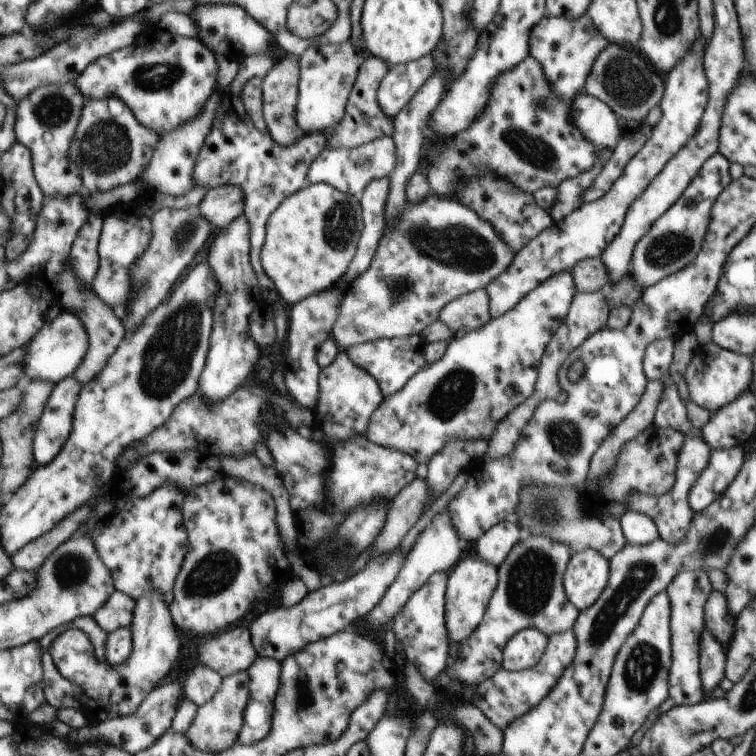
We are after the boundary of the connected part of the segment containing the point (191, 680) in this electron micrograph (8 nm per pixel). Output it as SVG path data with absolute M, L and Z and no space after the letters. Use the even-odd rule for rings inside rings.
M196 663L181 681L183 685L183 696L201 707L205 702L210 702L212 696L222 686L223 677L215 670Z

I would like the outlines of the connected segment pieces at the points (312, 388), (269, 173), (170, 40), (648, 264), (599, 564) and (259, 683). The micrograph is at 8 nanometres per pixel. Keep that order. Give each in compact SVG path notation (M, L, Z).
M340 280L333 288L328 288L318 294L312 294L287 307L289 315L288 329L288 362L284 370L284 384L288 394L301 407L312 409L316 406L319 397L320 366L317 354L320 345L331 336L332 327L338 320L340 304L348 292L349 285Z
M270 52L264 54L252 54L240 62L238 74L230 82L227 94L233 99L227 102L225 99L220 108L216 109L210 134L200 149L198 164L195 168L196 188L208 188L232 184L240 186L244 196L244 216L248 219L250 230L250 264L258 278L261 299L268 305L268 309L274 312L274 304L281 304L280 294L274 286L274 282L268 278L262 268L260 260L262 245L266 237L266 223L270 214L278 208L278 205L297 190L307 187L311 182L307 178L308 170L312 162L316 160L320 151L327 145L327 133L312 133L304 135L292 146L282 148L274 142L270 134L261 133L250 116L246 112L244 104L239 100L242 96L242 88L250 78L264 78L275 60Z
M160 35L149 43L134 42L130 46L114 50L106 56L101 56L98 60L94 60L76 78L75 84L87 100L106 100L107 98L122 100L135 113L136 120L142 126L147 126L160 135L171 133L180 125L194 120L200 114L200 110L204 108L204 102L216 91L215 84L218 80L216 54L204 45L198 37Z
M720 153L708 158L696 178L678 198L678 202L674 202L658 220L655 220L649 232L635 244L631 258L631 275L642 290L682 270L697 258L708 230L712 204L732 180L728 170L730 164Z
M596 550L575 552L563 574L563 589L568 600L579 610L590 608L609 579L609 560Z
M257 656L248 667L247 673L250 694L238 742L250 746L270 734L274 699L280 686L281 662L274 658Z

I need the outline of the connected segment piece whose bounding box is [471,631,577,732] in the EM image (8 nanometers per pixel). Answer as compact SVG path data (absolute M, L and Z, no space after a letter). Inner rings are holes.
M573 631L559 632L558 634L552 634L548 637L548 646L542 655L542 658L531 669L526 671L509 671L504 668L500 669L492 678L482 682L476 688L476 692L472 696L471 703L482 711L482 714L496 726L500 728L502 732L508 728L516 720L516 717L522 717L534 706L538 706L546 696L548 692L556 686L556 682L562 678L564 671L572 664L572 660L576 656L577 642Z

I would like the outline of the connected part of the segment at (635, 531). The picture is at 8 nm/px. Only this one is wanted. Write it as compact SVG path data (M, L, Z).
M627 510L620 517L620 524L627 544L644 546L659 538L655 522L642 512Z

